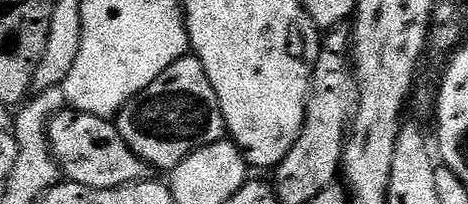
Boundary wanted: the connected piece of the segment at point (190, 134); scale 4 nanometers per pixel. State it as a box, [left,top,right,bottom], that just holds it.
[116,54,227,170]

